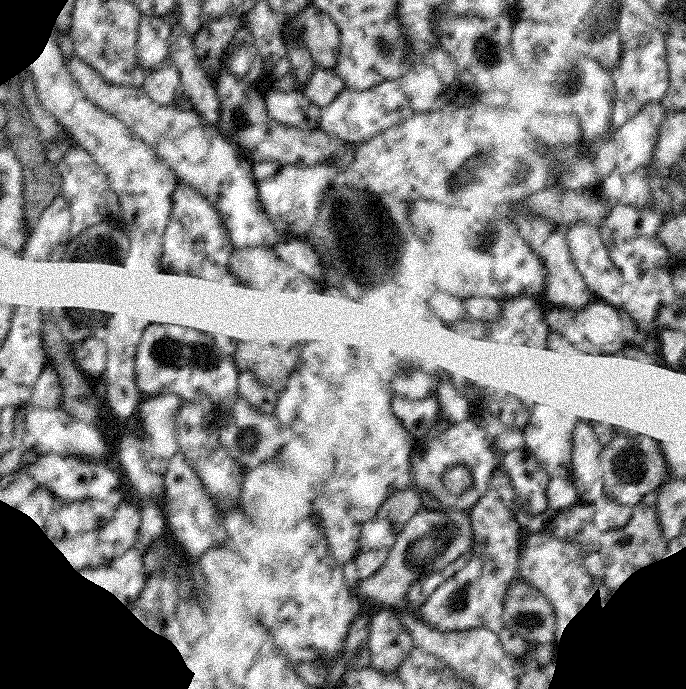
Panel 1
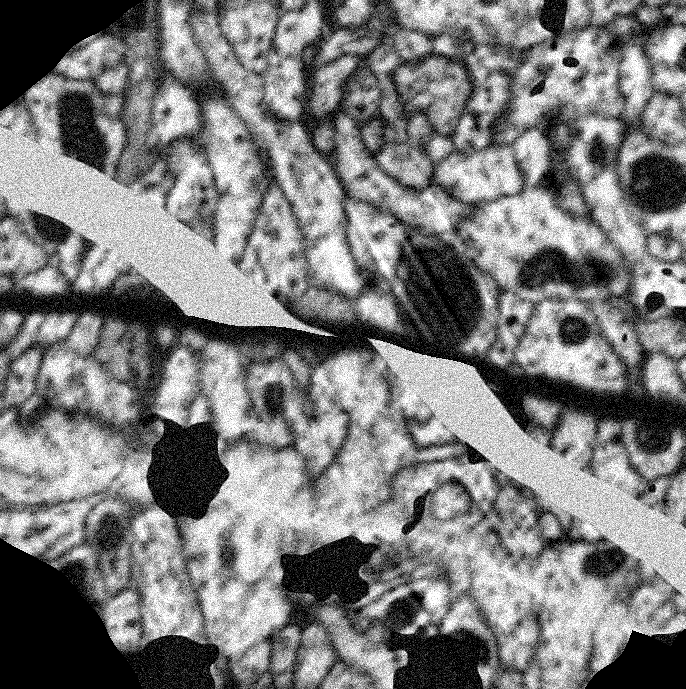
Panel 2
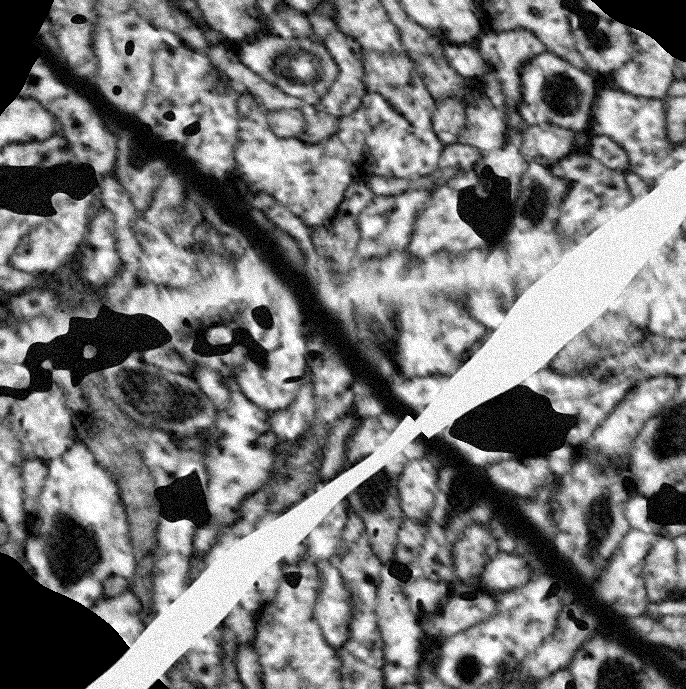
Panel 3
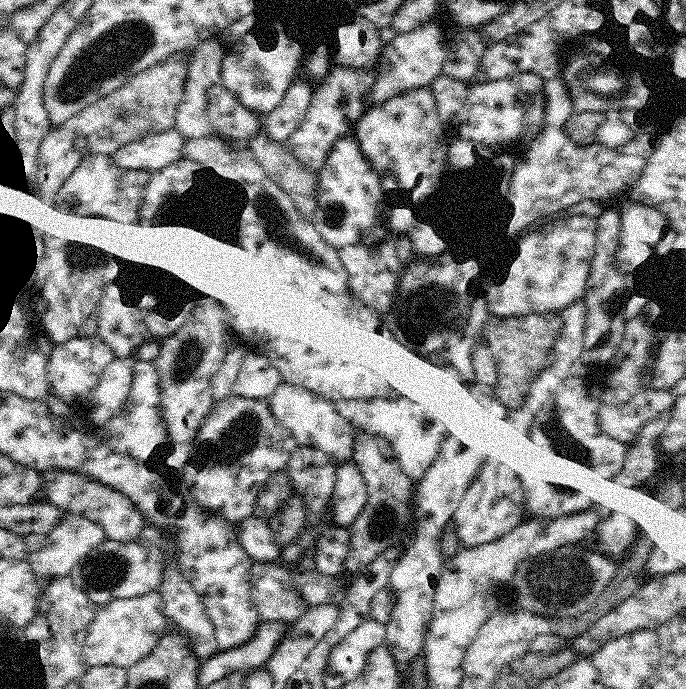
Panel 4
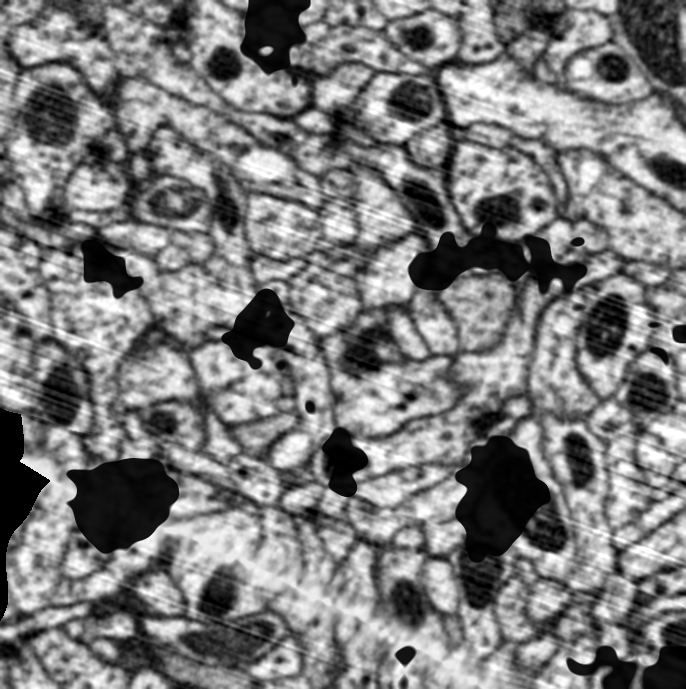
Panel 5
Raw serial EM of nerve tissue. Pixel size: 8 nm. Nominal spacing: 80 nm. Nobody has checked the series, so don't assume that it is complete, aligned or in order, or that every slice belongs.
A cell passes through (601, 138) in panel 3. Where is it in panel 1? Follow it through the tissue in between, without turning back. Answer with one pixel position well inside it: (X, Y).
(676, 344)

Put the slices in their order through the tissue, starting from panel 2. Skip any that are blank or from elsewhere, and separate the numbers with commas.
2, 1, 4, 3, 5

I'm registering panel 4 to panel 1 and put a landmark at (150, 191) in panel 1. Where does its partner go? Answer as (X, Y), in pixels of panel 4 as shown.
(466, 582)

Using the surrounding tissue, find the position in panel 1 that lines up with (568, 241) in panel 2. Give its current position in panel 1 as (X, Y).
(482, 136)

